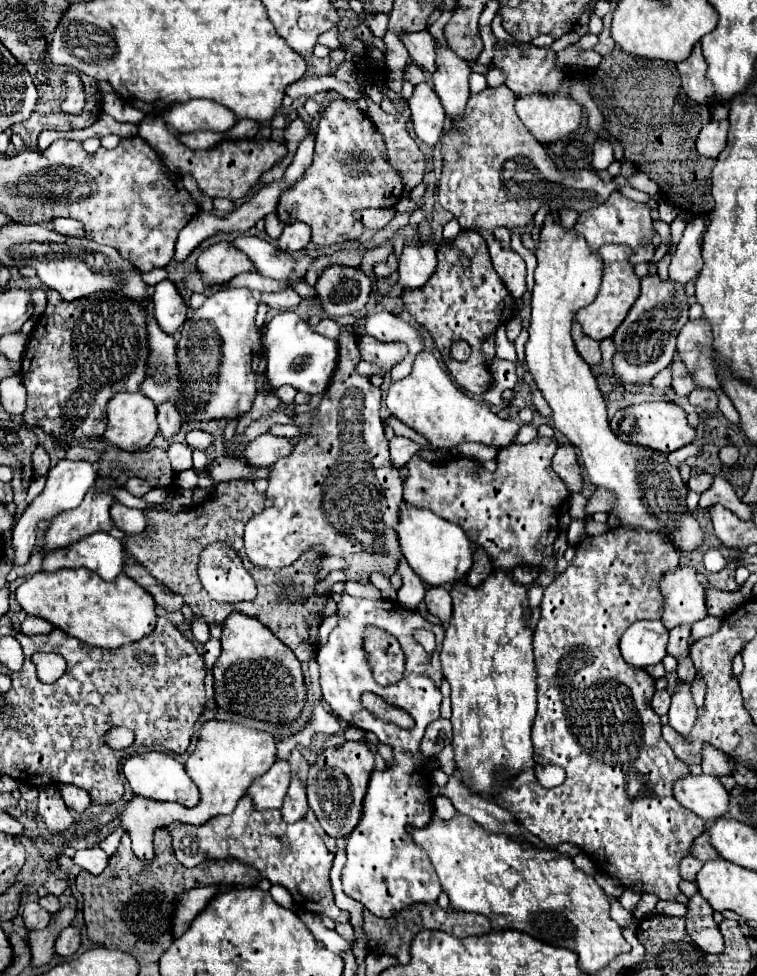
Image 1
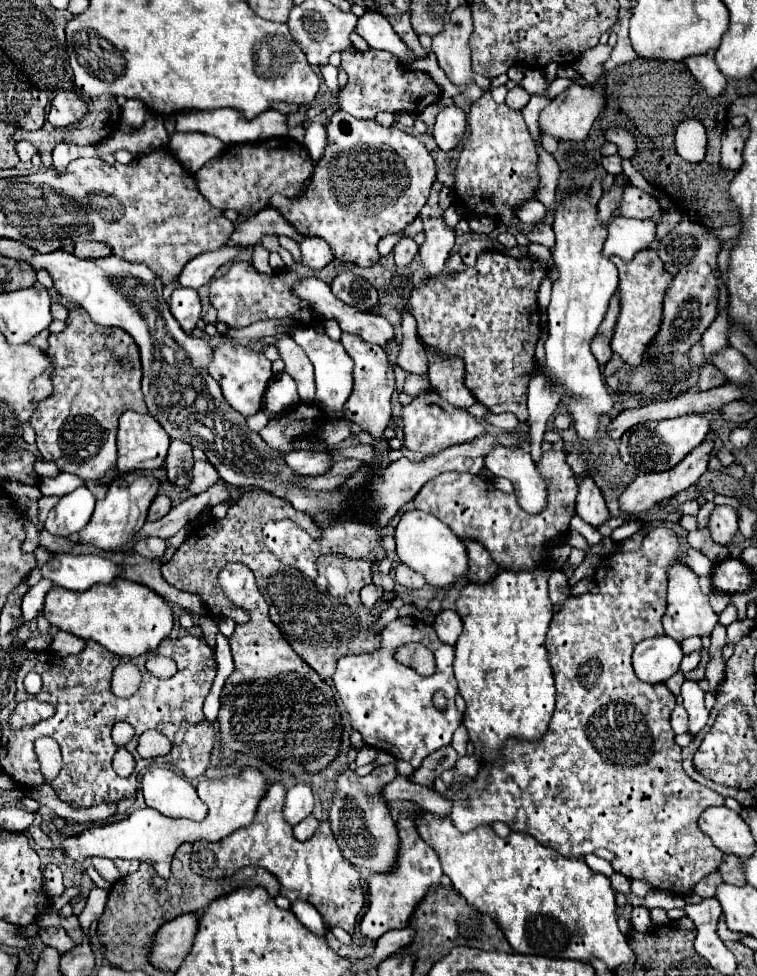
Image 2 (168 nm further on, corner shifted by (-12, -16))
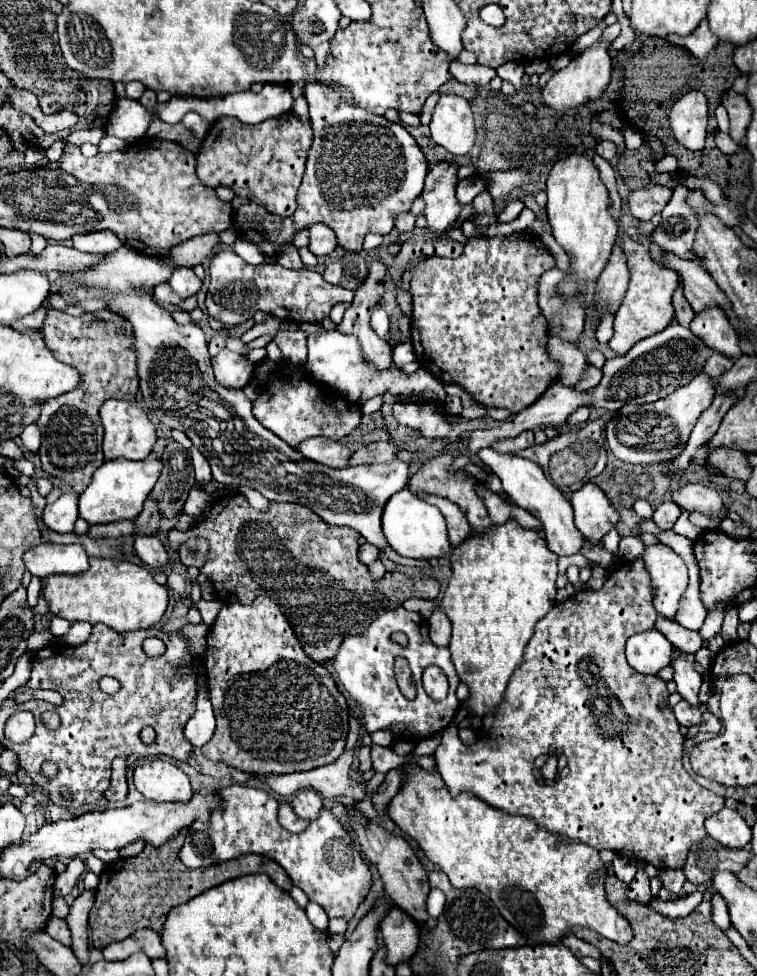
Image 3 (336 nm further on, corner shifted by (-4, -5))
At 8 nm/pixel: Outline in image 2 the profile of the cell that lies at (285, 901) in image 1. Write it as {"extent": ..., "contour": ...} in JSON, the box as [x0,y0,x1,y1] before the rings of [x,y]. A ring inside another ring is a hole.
{"extent":[290,900,326,936],"contour":[[[296,900],[296,902],[292,902],[292,908],[290,908],[290,910],[294,912],[294,916],[296,916],[308,930],[312,930],[312,932],[318,934],[318,936],[324,936],[324,934],[326,934],[324,920],[322,920],[320,914],[316,912],[316,908],[312,908],[312,904],[308,904],[308,902],[304,902],[304,900]]]}

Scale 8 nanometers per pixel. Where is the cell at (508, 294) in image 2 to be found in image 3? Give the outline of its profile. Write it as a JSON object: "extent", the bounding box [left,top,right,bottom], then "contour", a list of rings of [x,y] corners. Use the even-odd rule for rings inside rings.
{"extent":[412,233,560,413],"contour":[[[512,233],[512,235],[506,235],[506,237],[476,237],[476,239],[468,239],[468,243],[464,245],[464,253],[456,259],[444,259],[444,257],[422,259],[416,265],[416,273],[412,277],[412,305],[414,305],[412,345],[414,345],[414,353],[416,353],[418,363],[422,367],[426,367],[442,383],[460,385],[476,403],[480,403],[484,407],[504,407],[504,409],[510,409],[514,413],[530,407],[560,377],[560,363],[550,359],[550,355],[546,351],[548,321],[546,321],[546,317],[542,315],[542,311],[538,307],[538,281],[540,281],[540,275],[544,271],[552,269],[552,267],[556,267],[556,261],[554,261],[552,253],[546,249],[542,239],[534,233]]]}

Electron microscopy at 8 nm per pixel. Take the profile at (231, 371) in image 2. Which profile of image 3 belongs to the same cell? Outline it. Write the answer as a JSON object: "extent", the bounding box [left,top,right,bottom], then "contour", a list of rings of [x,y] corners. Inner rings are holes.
{"extent":[212,349,254,389],"contour":[[[222,349],[212,359],[216,381],[224,387],[236,387],[242,389],[250,381],[250,375],[254,371],[254,365],[240,353],[232,353],[230,349]]]}

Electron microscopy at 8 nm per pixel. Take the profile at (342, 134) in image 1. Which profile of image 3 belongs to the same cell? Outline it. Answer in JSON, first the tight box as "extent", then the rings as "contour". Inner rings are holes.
{"extent":[234,81,428,257],"contour":[[[322,81],[306,83],[304,95],[310,105],[314,143],[308,155],[306,173],[298,189],[298,209],[292,217],[274,217],[256,203],[244,203],[234,211],[236,235],[256,243],[266,257],[276,257],[294,235],[308,225],[324,223],[336,231],[338,245],[346,251],[362,251],[366,233],[386,235],[400,213],[410,211],[412,201],[422,193],[428,171],[426,157],[402,123],[390,123],[352,103],[342,89]]]}

